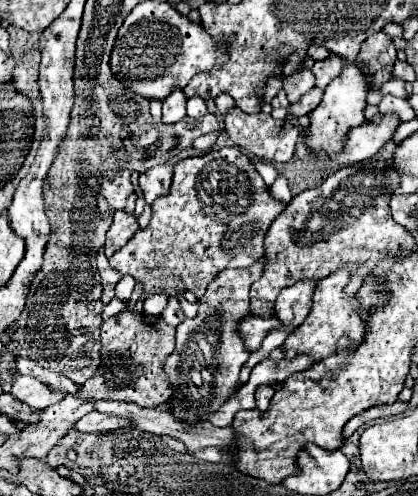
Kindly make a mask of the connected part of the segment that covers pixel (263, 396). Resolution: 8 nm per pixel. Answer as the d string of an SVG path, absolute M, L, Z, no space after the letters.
M259 386L259 390L257 390L257 408L261 412L265 412L269 408L269 402L271 402L273 394L275 394L273 386Z

